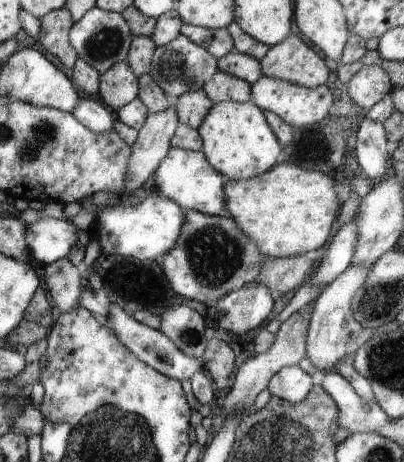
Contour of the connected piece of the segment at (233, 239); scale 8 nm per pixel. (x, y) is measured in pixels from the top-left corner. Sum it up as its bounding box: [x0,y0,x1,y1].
[157,211,267,304]

